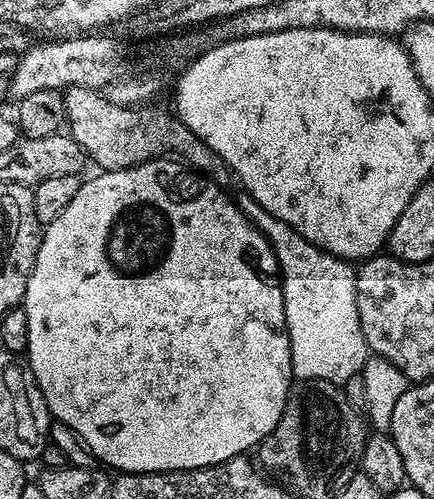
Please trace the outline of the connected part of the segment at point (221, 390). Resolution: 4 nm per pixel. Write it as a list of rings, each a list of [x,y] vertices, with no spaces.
[[[156,159],[152,163],[142,163],[139,167],[129,167],[119,171],[102,171],[98,173],[95,179],[86,179],[82,188],[72,197],[68,209],[56,217],[56,221],[45,224],[42,232],[42,244],[36,253],[36,265],[28,277],[28,289],[24,306],[28,313],[28,362],[30,372],[34,375],[34,380],[38,383],[40,393],[46,402],[46,408],[49,409],[51,416],[57,422],[68,425],[86,444],[95,460],[99,464],[107,463],[110,467],[115,467],[118,473],[145,473],[147,471],[195,471],[197,467],[215,467],[218,463],[227,463],[230,459],[236,459],[253,452],[262,440],[269,437],[272,429],[280,421],[280,417],[286,408],[286,398],[290,395],[292,386],[292,376],[294,370],[290,364],[290,338],[286,332],[286,314],[284,313],[284,293],[282,292],[281,282],[276,281],[280,268],[278,258],[272,249],[269,241],[262,236],[259,227],[250,222],[250,218],[238,208],[237,202],[233,198],[226,199],[222,192],[223,188],[215,183],[213,179],[181,164],[175,163],[169,159]]]

